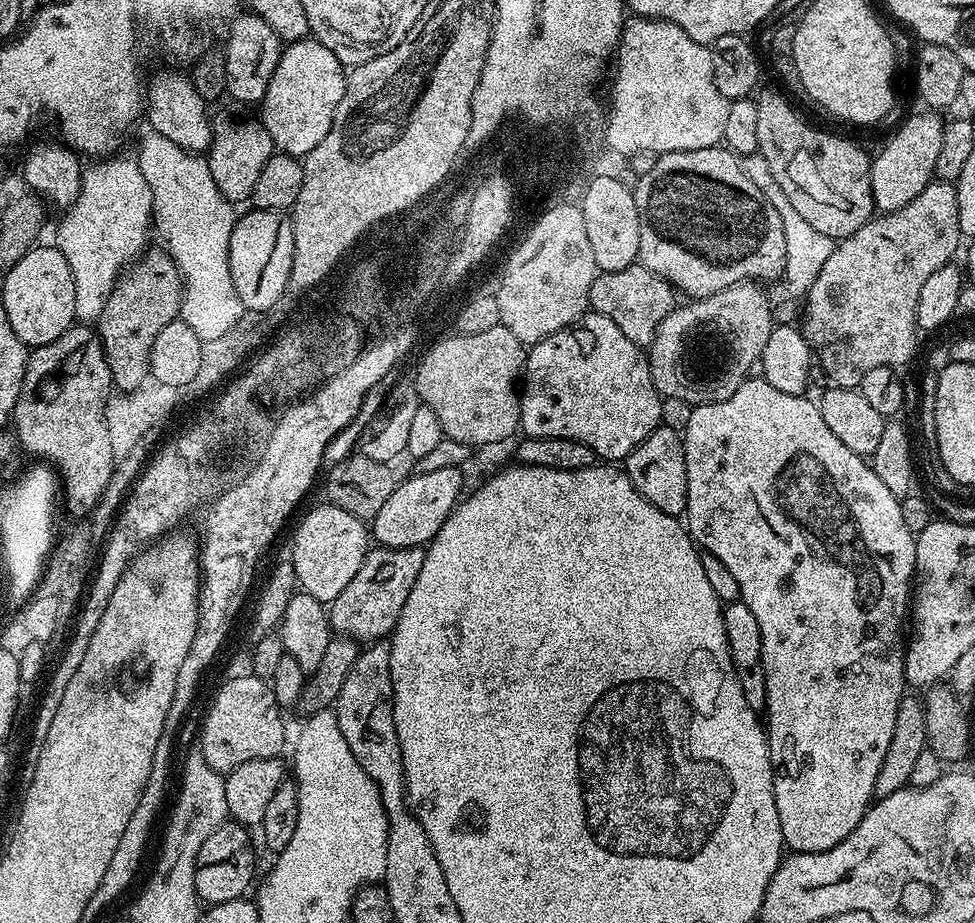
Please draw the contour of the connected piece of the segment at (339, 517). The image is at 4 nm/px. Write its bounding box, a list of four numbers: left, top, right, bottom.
[290,502,370,606]

